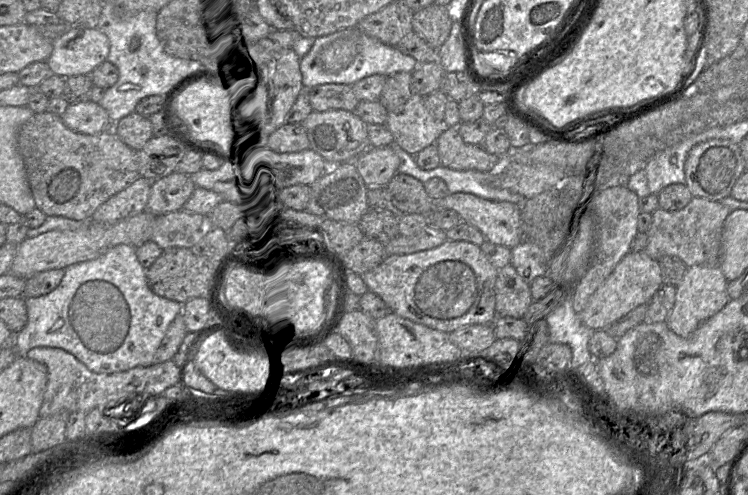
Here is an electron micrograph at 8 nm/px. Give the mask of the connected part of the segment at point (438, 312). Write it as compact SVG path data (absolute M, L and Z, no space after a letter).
M446 240L441 245L405 255L389 255L374 269L361 275L370 292L378 295L395 313L414 323L451 333L461 327L474 324L493 324L495 311L495 283L497 271L481 247L466 241Z

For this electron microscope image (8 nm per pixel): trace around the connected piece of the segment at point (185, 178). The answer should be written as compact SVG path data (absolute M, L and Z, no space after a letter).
M177 171L151 181L147 211L154 215L164 215L182 210L195 189L190 175Z

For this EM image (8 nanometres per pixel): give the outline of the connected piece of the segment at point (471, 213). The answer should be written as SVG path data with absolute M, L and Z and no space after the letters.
M465 192L450 193L439 201L434 201L435 208L454 210L460 219L476 227L493 244L512 249L523 240L523 223L519 205L508 201L494 201L479 198Z

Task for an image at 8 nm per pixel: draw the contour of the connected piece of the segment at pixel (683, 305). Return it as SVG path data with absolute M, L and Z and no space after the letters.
M719 266L687 267L685 275L677 286L674 307L666 319L666 324L682 338L690 337L705 321L714 316L731 300L727 292L728 280Z

